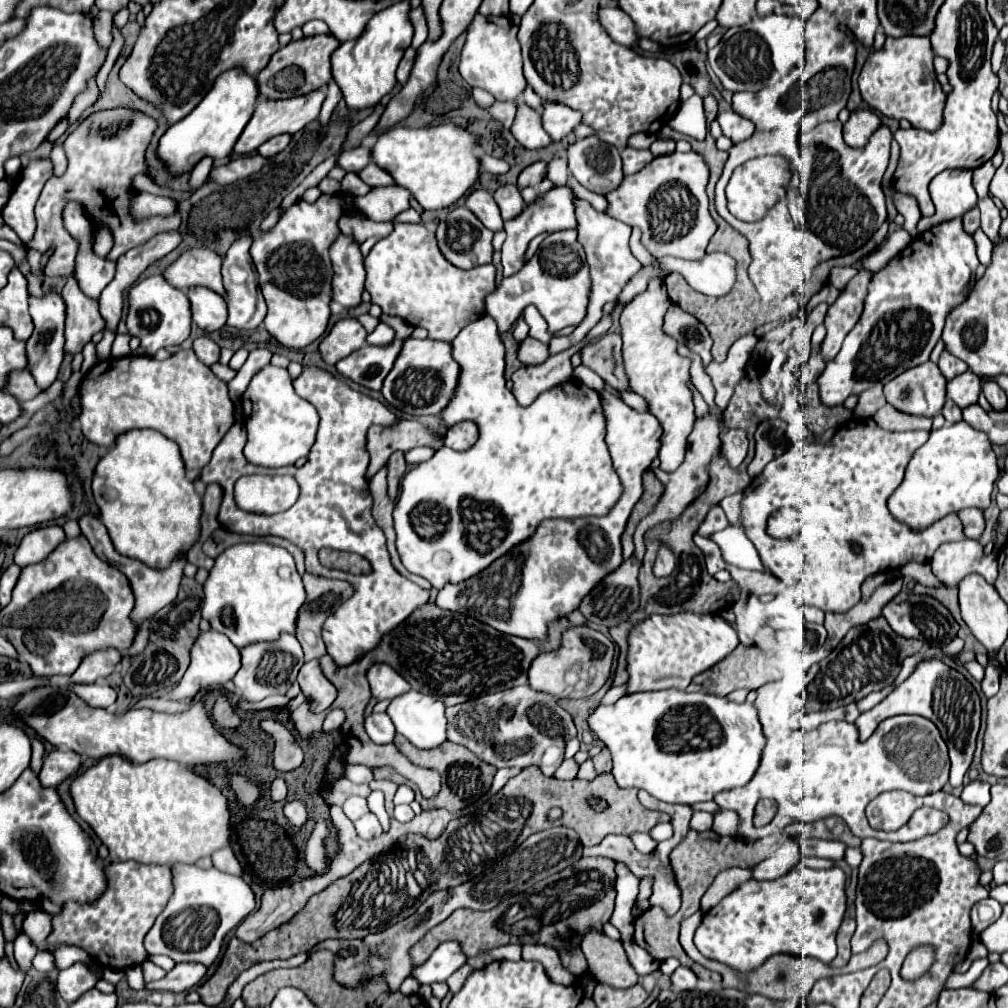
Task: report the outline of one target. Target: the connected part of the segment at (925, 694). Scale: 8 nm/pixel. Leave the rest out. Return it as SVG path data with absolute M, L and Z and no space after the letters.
M938 658L922 660L898 688L894 688L872 710L862 712L854 724L860 730L860 738L866 740L876 730L878 722L890 718L890 716L898 716L898 714L926 716L938 726L938 730L950 750L950 762L952 762L950 784L954 788L962 786L964 774L972 762L972 754L976 748L976 736L978 736L978 728L980 728L980 698L978 698L976 690L972 688L972 684L958 670L952 670Z

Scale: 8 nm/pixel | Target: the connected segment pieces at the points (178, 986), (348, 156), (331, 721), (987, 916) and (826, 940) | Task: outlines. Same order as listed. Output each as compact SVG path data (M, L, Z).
M178 962L164 978L148 982L146 990L168 990L168 992L188 992L202 982L206 976L206 966L198 962Z
M358 146L358 148L352 148L352 150L344 150L344 152L338 156L336 164L338 164L342 170L346 170L346 172L358 172L358 170L362 170L364 166L370 164L370 150L364 148L364 146Z
M334 708L334 710L330 710L330 714L326 716L322 730L326 730L326 732L338 730L338 728L342 726L342 722L344 722L344 710L340 710L340 708Z
M986 898L982 902L978 902L978 906L974 906L972 910L972 932L974 936L978 936L984 928L988 928L992 922L996 922L1002 914L1002 904L994 902L992 898Z
M806 864L794 866L782 878L770 882L746 880L734 892L720 900L712 910L704 914L702 924L696 930L698 950L712 960L732 966L734 970L752 970L758 968L772 954L792 954L804 958L816 958L820 962L832 962L836 958L836 930L846 912L846 894L844 894L844 872L834 866L828 870L808 868Z

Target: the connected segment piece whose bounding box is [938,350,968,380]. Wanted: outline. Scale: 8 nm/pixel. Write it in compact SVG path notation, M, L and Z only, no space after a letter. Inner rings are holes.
M946 350L940 354L938 368L940 368L940 370L942 370L942 374L946 376L946 380L950 380L950 378L954 378L954 376L958 376L958 374L962 374L962 372L966 372L966 370L968 370L966 362L962 362L960 358L952 356L952 354L950 354L950 352L946 352Z

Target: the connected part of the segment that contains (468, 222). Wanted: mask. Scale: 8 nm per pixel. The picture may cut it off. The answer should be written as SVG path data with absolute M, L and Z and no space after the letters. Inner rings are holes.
M454 208L438 224L436 240L444 258L460 270L492 262L494 232L466 208Z

